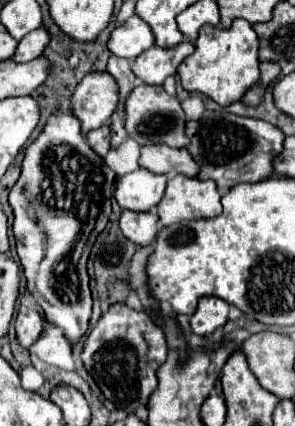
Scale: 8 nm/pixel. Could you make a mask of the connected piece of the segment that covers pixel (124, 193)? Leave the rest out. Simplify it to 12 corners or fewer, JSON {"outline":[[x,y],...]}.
{"outline":[[136,169],[116,179],[122,209],[150,211],[166,175]]}

